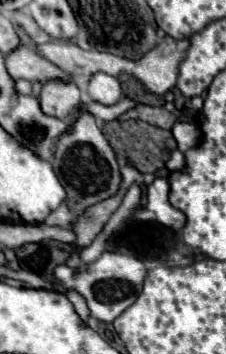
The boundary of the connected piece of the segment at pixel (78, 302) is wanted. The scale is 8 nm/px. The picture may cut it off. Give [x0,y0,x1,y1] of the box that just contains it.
[66,290,90,322]

